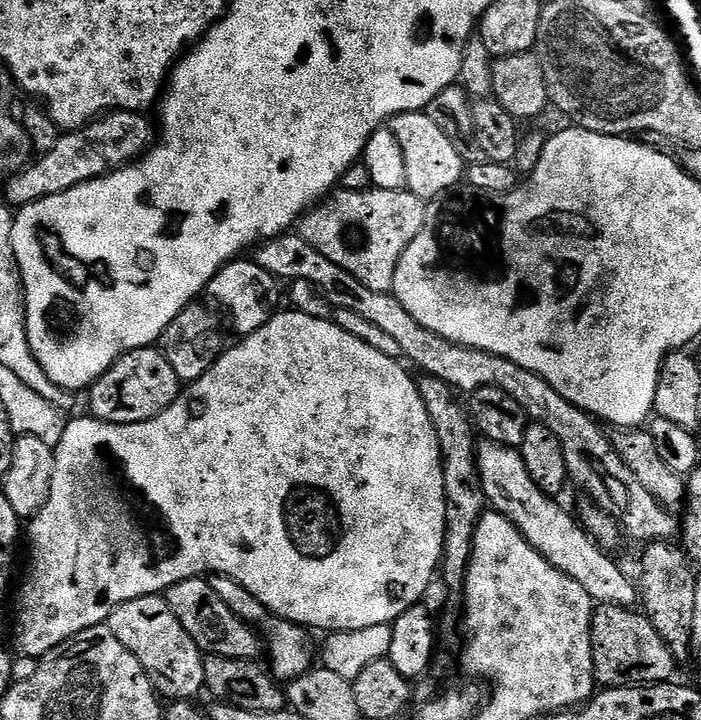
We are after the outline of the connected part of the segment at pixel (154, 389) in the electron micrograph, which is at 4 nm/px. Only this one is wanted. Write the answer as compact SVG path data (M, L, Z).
M159 347L139 348L119 356L87 389L88 404L91 415L98 420L105 420L111 424L137 424L146 422L158 414L162 414L173 402L178 399L182 391L180 375L166 362L163 352Z

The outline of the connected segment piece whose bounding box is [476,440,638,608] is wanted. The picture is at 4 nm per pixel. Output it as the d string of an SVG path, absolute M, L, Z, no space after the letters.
M484 440L476 450L476 465L482 478L485 501L495 511L502 513L519 530L526 542L538 550L562 574L574 578L591 594L597 605L617 604L623 608L633 607L638 600L638 588L632 580L611 560L609 553L601 548L585 530L575 515L572 516L553 498L538 487L526 470L526 463L519 451Z

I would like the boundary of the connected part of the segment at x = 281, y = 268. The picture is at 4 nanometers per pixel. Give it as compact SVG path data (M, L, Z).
M285 234L263 241L255 249L254 261L281 281L302 280L312 283L333 309L354 310L354 314L374 322L374 326L378 326L385 334L390 334L390 338L396 339L398 346L402 346L404 360L409 365L417 364L421 368L419 371L425 376L442 378L442 382L456 389L457 393L470 394L474 390L497 388L510 394L510 398L514 398L514 402L518 402L518 406L526 410L531 423L541 424L554 432L565 452L569 477L573 481L576 479L582 487L589 488L596 503L601 508L608 509L620 521L627 535L629 532L639 542L671 541L675 532L677 535L677 517L675 520L672 517L675 515L659 504L654 494L650 494L650 490L639 484L638 478L634 478L633 472L626 467L626 462L618 458L609 433L604 433L605 429L587 412L562 398L562 394L558 394L558 390L554 390L554 386L550 386L546 378L518 366L518 362L510 362L510 358L455 344L442 338L442 334L434 334L434 330L426 330L426 326L417 322L410 310L406 310L406 306L402 306L402 302L398 302L392 292L379 292L370 290L370 286L362 286L362 282L358 282L354 274L342 270L342 266L334 266L334 262L330 262L326 254L314 250L314 246L310 246L310 242L306 242L298 234Z

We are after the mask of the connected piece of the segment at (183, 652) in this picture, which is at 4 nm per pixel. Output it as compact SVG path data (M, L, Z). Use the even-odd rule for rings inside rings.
M163 595L143 596L134 598L114 610L114 614L108 619L106 625L142 662L146 674L152 679L152 684L156 687L157 693L169 701L186 700L195 701L195 696L199 692L205 691L204 686L204 657L200 647L182 630L182 622L174 618L174 610L170 610L167 599Z

